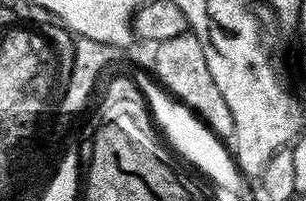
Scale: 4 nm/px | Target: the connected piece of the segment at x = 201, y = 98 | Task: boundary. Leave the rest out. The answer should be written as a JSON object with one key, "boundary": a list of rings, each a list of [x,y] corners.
{"boundary":[[[190,31],[183,32],[177,38],[169,38],[154,45],[153,51],[155,51],[153,72],[159,84],[175,100],[190,108],[218,137],[234,137],[233,114],[229,114],[229,106],[221,95],[221,90],[217,90],[217,82],[213,82],[213,74],[209,74],[209,65],[205,62],[205,50],[196,36]]]}

